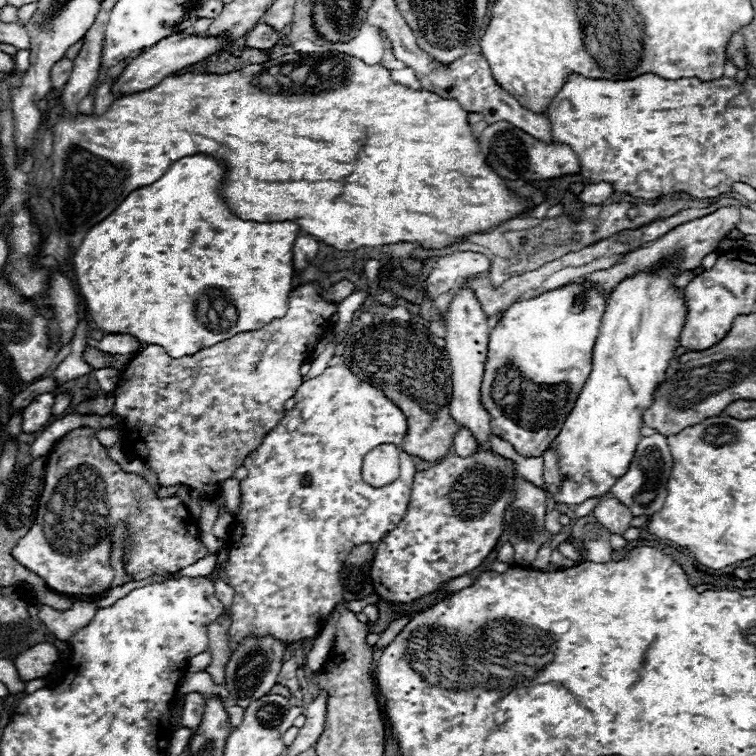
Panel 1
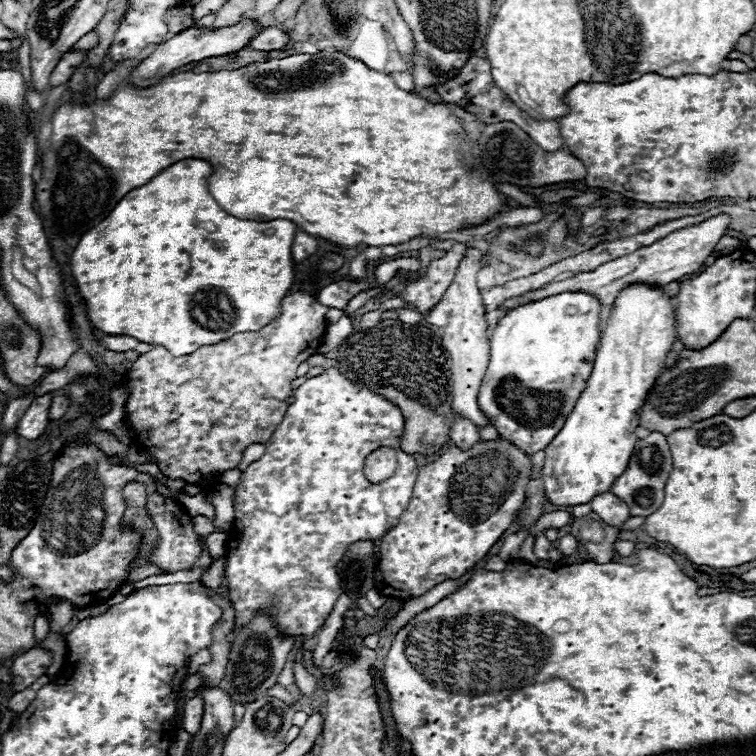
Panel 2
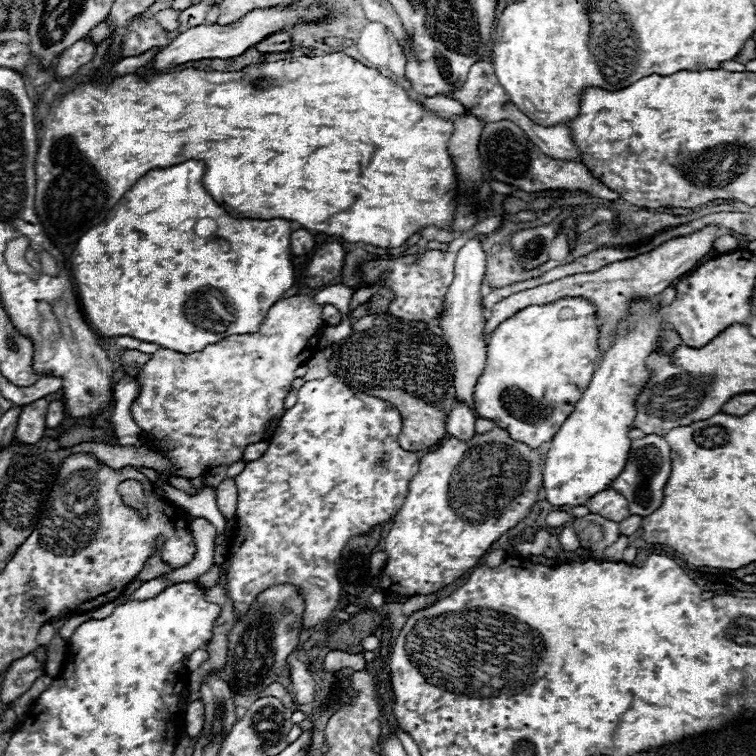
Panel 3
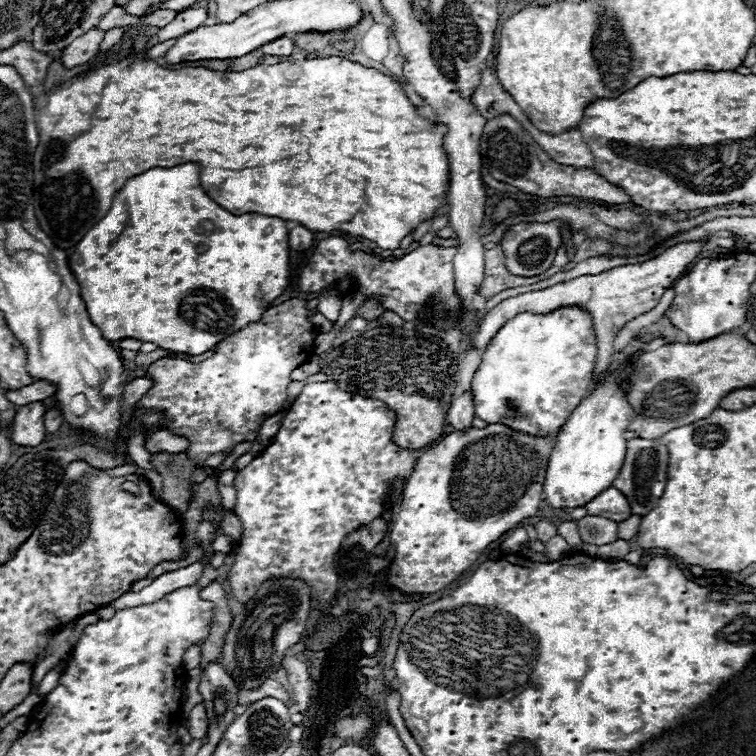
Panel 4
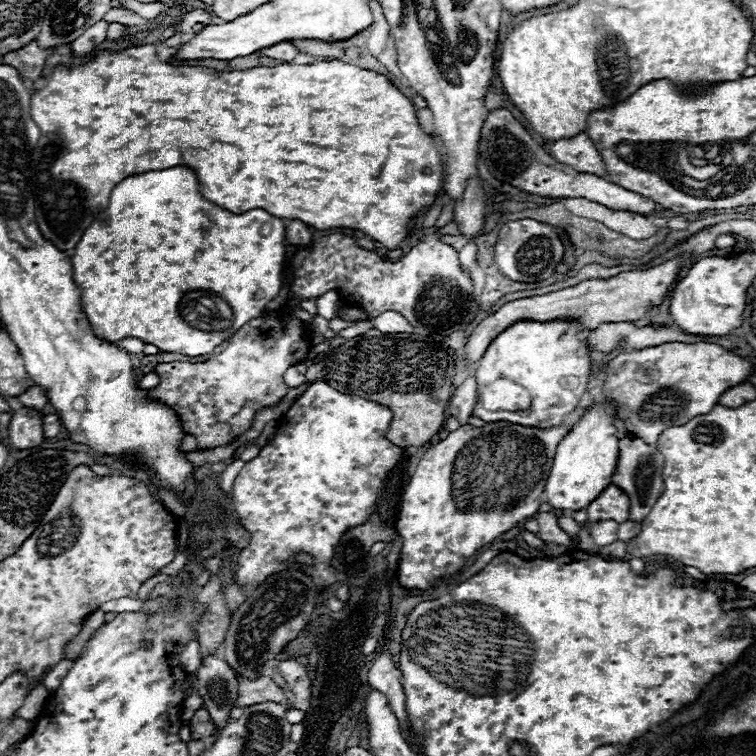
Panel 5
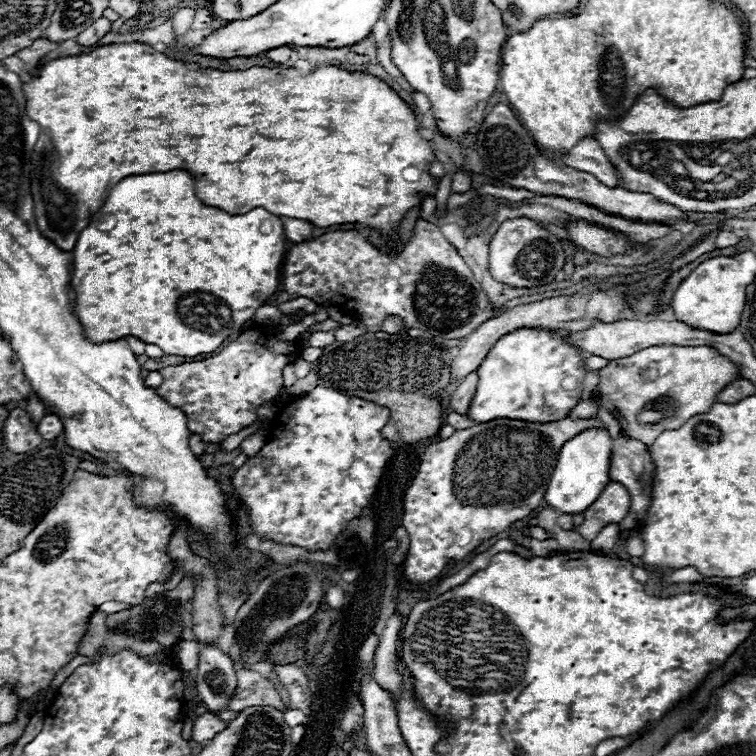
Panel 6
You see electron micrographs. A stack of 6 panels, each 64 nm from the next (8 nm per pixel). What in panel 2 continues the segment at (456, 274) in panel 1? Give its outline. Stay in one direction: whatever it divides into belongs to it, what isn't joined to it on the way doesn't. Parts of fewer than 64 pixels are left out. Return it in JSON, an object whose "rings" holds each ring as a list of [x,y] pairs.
{"rings":[[[456,242],[444,258],[436,258],[428,264],[422,278],[416,278],[412,282],[404,284],[402,300],[410,306],[416,306],[418,312],[428,314],[444,296],[448,286],[454,280],[456,268],[462,260],[462,254],[466,250],[464,242]]]}

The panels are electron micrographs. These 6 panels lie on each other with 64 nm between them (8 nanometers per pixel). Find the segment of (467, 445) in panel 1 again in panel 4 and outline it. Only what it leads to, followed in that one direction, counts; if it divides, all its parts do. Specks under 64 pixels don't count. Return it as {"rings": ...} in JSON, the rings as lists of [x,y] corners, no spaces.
{"rings":[[[466,390],[452,400],[450,410],[446,414],[446,422],[452,424],[456,430],[466,430],[472,426],[472,420],[474,420],[474,394],[472,390]]]}

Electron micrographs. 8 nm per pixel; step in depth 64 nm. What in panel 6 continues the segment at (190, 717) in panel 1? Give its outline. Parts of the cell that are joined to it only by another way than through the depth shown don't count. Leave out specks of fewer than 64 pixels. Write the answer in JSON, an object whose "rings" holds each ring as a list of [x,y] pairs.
{"rings":[[[202,714],[196,724],[194,724],[194,734],[192,734],[192,740],[194,742],[208,742],[212,740],[218,732],[226,730],[226,722],[216,718],[214,714]]]}

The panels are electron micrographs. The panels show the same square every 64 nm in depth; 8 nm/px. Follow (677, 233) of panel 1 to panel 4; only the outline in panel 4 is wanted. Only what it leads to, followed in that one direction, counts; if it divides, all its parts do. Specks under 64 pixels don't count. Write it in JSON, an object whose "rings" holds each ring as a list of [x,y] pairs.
{"rings":[[[688,242],[688,244],[676,244],[668,250],[664,250],[660,256],[642,262],[642,264],[634,264],[634,266],[620,266],[608,272],[602,272],[598,276],[580,276],[576,280],[564,282],[564,284],[556,284],[552,288],[546,290],[536,290],[536,292],[528,292],[528,294],[518,294],[514,298],[508,298],[504,302],[500,302],[496,308],[492,308],[482,320],[480,326],[474,334],[474,342],[472,346],[478,350],[484,350],[486,344],[492,340],[492,336],[498,332],[498,328],[502,328],[502,324],[506,324],[508,320],[512,320],[514,316],[522,314],[522,312],[534,312],[534,314],[546,314],[546,312],[554,312],[554,308],[562,308],[562,306],[580,306],[584,308],[590,316],[592,316],[592,324],[594,324],[594,332],[596,332],[596,342],[598,342],[598,360],[596,360],[596,368],[594,368],[594,376],[592,376],[592,384],[590,390],[606,376],[610,364],[612,364],[612,342],[618,334],[618,330],[634,320],[640,314],[650,312],[662,298],[662,294],[674,286],[674,282],[678,280],[678,276],[688,268],[690,262],[696,260],[696,256],[704,250],[704,242]]]}

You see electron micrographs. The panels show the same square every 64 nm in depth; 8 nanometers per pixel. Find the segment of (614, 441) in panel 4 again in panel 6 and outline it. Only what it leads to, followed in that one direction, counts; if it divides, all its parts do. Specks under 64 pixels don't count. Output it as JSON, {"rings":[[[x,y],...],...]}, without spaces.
{"rings":[[[584,430],[572,440],[568,440],[560,450],[558,464],[546,488],[544,502],[562,514],[580,514],[590,504],[594,504],[594,500],[598,500],[598,496],[610,482],[608,478],[610,448],[612,448],[612,438],[608,432],[602,430]]]}

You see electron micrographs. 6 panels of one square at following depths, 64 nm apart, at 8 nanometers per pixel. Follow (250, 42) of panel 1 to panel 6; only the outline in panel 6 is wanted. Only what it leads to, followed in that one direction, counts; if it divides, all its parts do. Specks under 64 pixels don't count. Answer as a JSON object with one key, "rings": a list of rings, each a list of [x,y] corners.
{"rings":[[[288,46],[268,50],[268,52],[264,52],[264,56],[266,56],[266,58],[270,58],[272,62],[278,62],[278,64],[286,66],[286,68],[296,66],[296,62],[298,62],[298,52],[296,52],[294,48],[288,48]]]}

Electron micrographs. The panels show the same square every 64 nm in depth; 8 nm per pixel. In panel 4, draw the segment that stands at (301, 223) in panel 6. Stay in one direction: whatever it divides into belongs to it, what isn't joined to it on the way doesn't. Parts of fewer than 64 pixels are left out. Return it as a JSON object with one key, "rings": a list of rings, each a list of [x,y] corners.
{"rings":[[[298,224],[298,226],[294,226],[294,228],[288,232],[288,242],[290,242],[290,246],[292,246],[294,250],[304,252],[304,250],[312,248],[312,244],[314,244],[314,234],[312,234],[306,226]]]}

